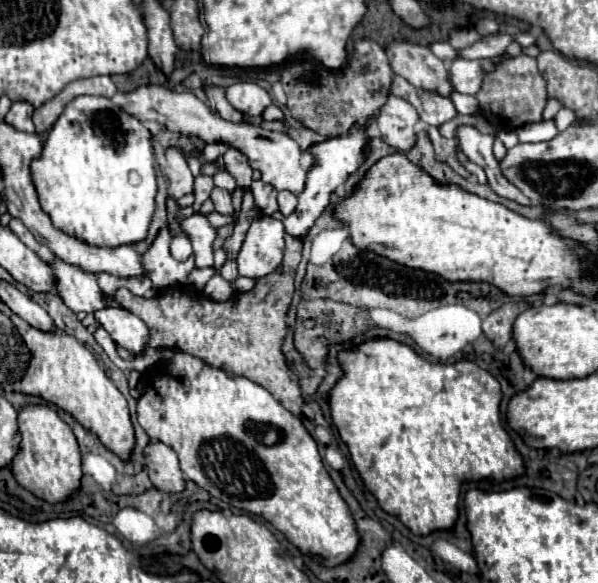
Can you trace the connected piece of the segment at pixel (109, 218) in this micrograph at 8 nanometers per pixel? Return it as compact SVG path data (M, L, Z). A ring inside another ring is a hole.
M79 96L71 104L67 104L65 112L62 112L59 120L55 122L41 158L31 164L31 172L35 178L35 188L39 192L41 208L45 214L49 214L55 228L91 246L117 248L141 242L149 234L157 194L153 158L152 134L139 120L135 124L135 118L131 116L121 118L119 106L115 106L109 98ZM135 128L137 144L123 142L121 138L135 136Z

